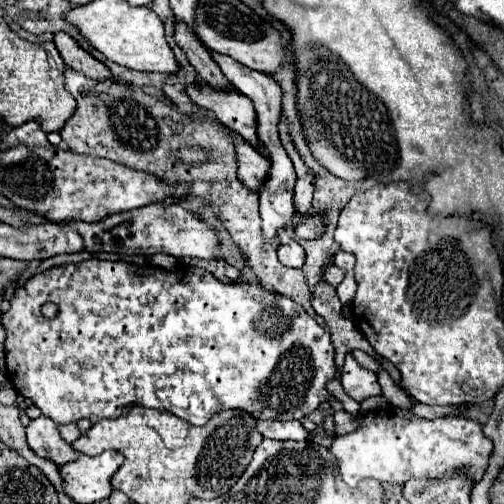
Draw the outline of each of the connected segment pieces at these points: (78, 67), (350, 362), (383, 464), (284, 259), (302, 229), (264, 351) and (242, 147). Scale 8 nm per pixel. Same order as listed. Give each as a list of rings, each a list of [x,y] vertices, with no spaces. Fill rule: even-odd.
[[[58,32],[54,36],[54,44],[56,44],[56,48],[58,48],[58,52],[60,52],[60,56],[62,56],[62,60],[66,62],[68,68],[72,68],[76,72],[82,72],[84,76],[90,76],[94,80],[112,78],[110,70],[102,62],[94,60],[86,50],[78,48],[78,44],[68,34]]]
[[[346,354],[346,364],[342,370],[342,386],[350,398],[362,402],[370,396],[380,396],[380,384],[374,372],[358,366],[352,354]]]
[[[408,408],[408,412],[408,418],[400,416],[396,410],[392,410],[390,414],[386,410],[378,410],[374,414],[368,412],[358,418],[360,426],[354,432],[336,436],[332,440],[332,446],[328,450],[336,456],[340,476],[348,486],[358,484],[364,478],[402,486],[414,476],[442,480],[450,472],[464,474],[474,484],[476,480],[482,480],[486,464],[490,460],[492,444],[490,440],[486,440],[486,436],[482,436],[480,422],[462,416],[426,420],[418,418],[412,408]]]
[[[290,240],[288,244],[282,244],[278,248],[278,258],[284,266],[290,266],[290,268],[302,268],[304,260],[306,260],[306,254],[302,250],[302,246],[296,242],[296,240]]]
[[[308,216],[294,224],[294,232],[298,238],[306,238],[306,240],[320,238],[326,232],[326,220],[322,216]]]
[[[90,258],[80,264],[56,266],[46,272],[34,274],[32,278],[24,282],[24,286],[16,288],[10,304],[12,304],[10,310],[2,316],[2,324],[6,328],[6,342],[4,342],[6,374],[10,374],[14,388],[24,398],[28,398],[34,406],[38,406],[44,416],[60,424],[78,422],[80,418],[88,418],[92,424],[96,424],[102,418],[118,418],[126,406],[134,406],[134,404],[140,404],[144,408],[172,412],[174,416],[194,426],[206,424],[216,412],[226,410],[226,408],[252,412],[256,420],[302,420],[304,416],[314,412],[320,402],[330,398],[326,384],[328,380],[336,376],[334,346],[330,342],[328,330],[324,330],[314,318],[310,318],[306,310],[302,310],[296,302],[292,302],[290,298],[282,294],[264,290],[258,284],[248,284],[248,282],[224,284],[210,272],[202,268],[194,268],[194,266],[178,264],[174,270],[164,270],[152,264],[138,266],[138,264],[128,264],[128,262],[108,262],[108,260]],[[46,302],[54,302],[58,306],[56,318],[42,316],[40,310]]]
[[[230,130],[230,136],[234,136],[234,146],[236,146],[238,180],[252,190],[260,190],[260,186],[268,176],[270,162],[252,144],[246,144],[246,140],[242,140],[242,136],[238,136],[236,132]]]

